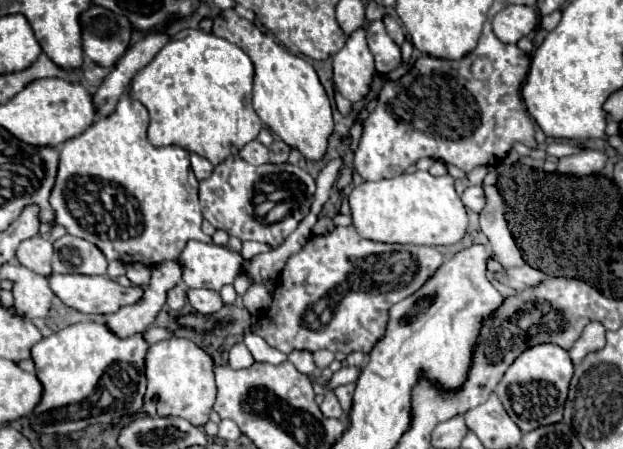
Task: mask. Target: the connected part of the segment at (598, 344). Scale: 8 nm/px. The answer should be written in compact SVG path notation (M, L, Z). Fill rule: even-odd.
M590 322L584 332L580 334L580 338L574 342L574 346L568 350L570 352L570 358L574 362L574 366L578 362L582 362L582 358L588 354L588 352L594 352L594 350L600 350L604 344L606 344L606 328L600 324L600 322Z

